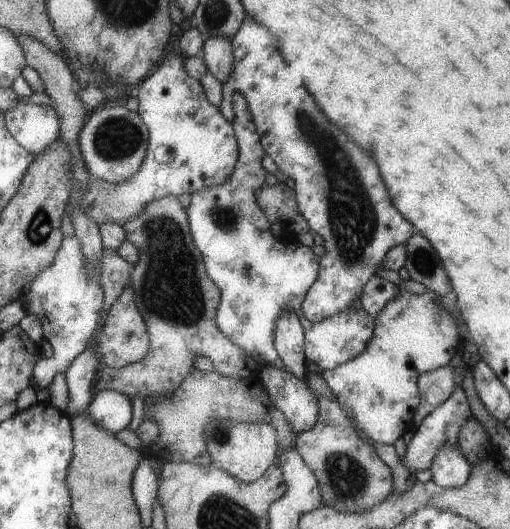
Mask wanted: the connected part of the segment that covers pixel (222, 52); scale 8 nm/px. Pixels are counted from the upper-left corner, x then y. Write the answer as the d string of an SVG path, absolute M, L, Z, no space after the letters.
M210 37L203 41L202 60L205 68L222 84L231 73L233 54L231 42L226 37Z

